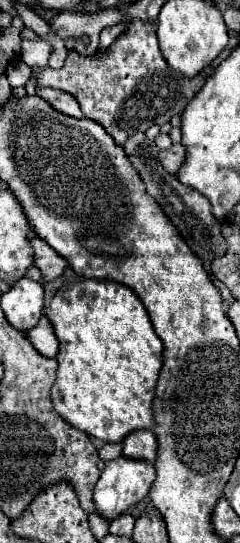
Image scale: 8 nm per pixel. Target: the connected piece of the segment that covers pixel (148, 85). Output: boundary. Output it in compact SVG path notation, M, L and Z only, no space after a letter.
M132 21L126 35L118 37L102 57L86 57L70 49L62 69L36 67L32 69L36 87L54 87L76 97L84 117L100 123L118 145L134 131L146 131L152 123L164 125L172 115L178 115L186 109L190 99L200 91L204 79L200 75L188 79L168 67L164 61L156 27L150 21Z

